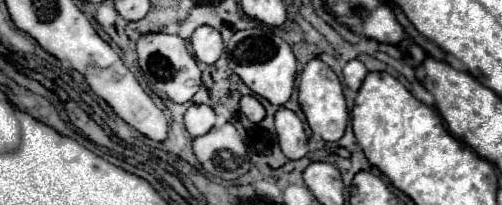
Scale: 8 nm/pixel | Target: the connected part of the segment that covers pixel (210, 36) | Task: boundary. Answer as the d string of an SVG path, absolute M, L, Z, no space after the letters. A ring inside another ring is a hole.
M198 27L192 35L192 47L194 47L194 55L198 61L212 65L218 61L218 57L224 51L224 43L220 33L214 27Z

